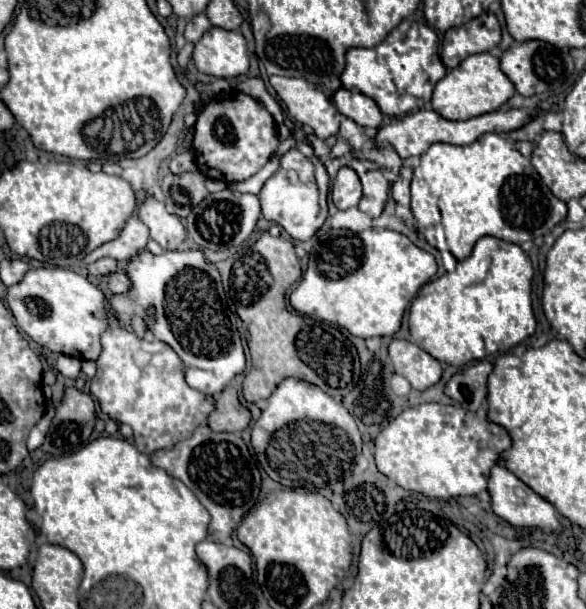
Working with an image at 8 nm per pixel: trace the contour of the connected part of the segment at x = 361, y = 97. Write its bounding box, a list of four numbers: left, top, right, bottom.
[333,88,383,130]

